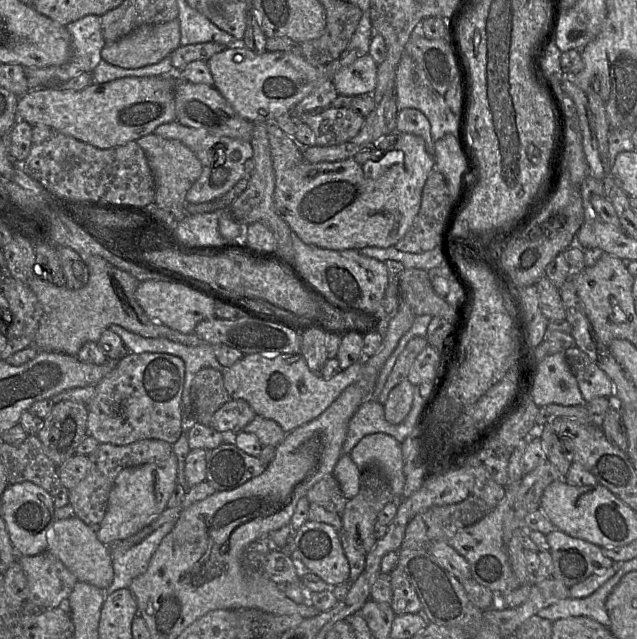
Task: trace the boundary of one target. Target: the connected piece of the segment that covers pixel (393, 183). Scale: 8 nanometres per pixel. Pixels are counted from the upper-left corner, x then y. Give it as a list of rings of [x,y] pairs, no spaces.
[[[275,122],[266,123],[275,173],[275,209],[304,243],[330,250],[388,248],[405,236],[419,212],[426,179],[435,167],[435,159],[427,152],[423,138],[394,131],[347,159],[310,164],[303,158],[304,147]]]

